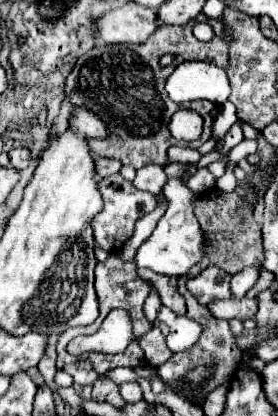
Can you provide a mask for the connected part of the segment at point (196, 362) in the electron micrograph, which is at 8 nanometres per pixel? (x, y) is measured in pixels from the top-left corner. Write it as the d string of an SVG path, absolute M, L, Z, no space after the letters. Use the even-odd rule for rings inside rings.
M187 312L187 318L191 320L197 320L201 326L203 326L203 334L199 338L199 342L191 348L191 350L185 350L185 352L177 352L169 362L165 362L163 366L159 366L159 374L163 374L163 378L167 382L171 382L171 386L175 386L175 382L179 382L179 378L187 372L187 370L193 370L197 366L217 366L215 368L215 374L209 382L203 384L203 390L205 394L209 394L215 386L227 382L235 370L237 370L237 364L241 360L241 350L235 346L235 338L229 330L229 322L227 320L217 320L211 312Z

